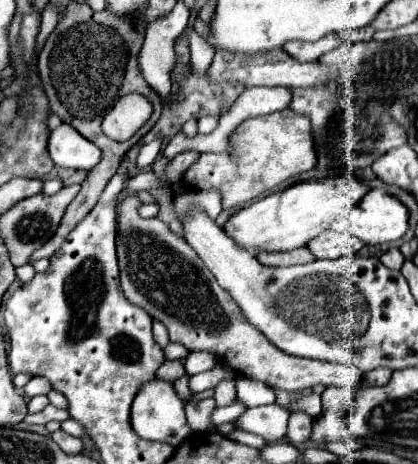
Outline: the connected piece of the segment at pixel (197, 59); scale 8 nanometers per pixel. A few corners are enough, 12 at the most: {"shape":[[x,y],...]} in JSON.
{"shape":[[193,27],[189,28],[191,64],[206,72],[214,50]]}

